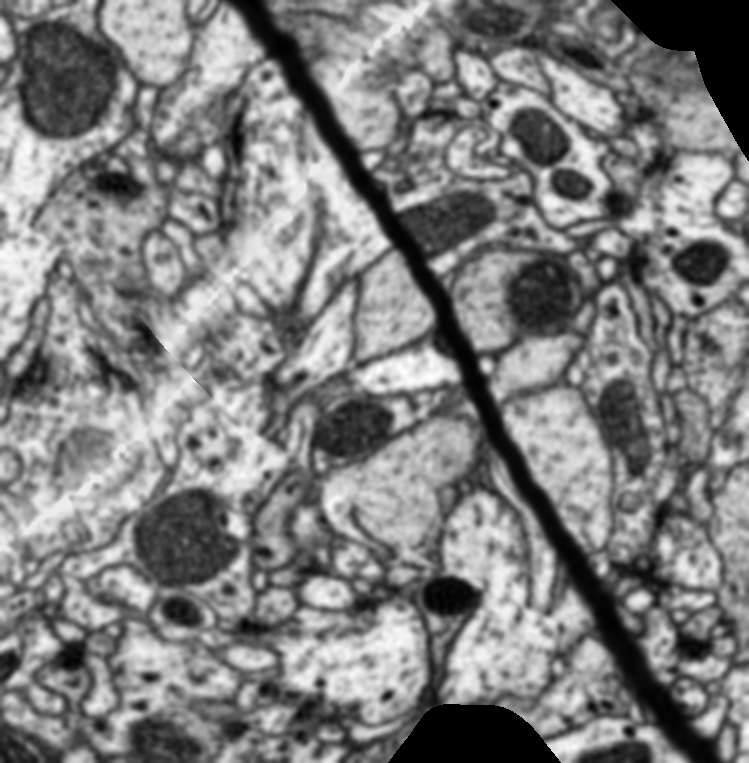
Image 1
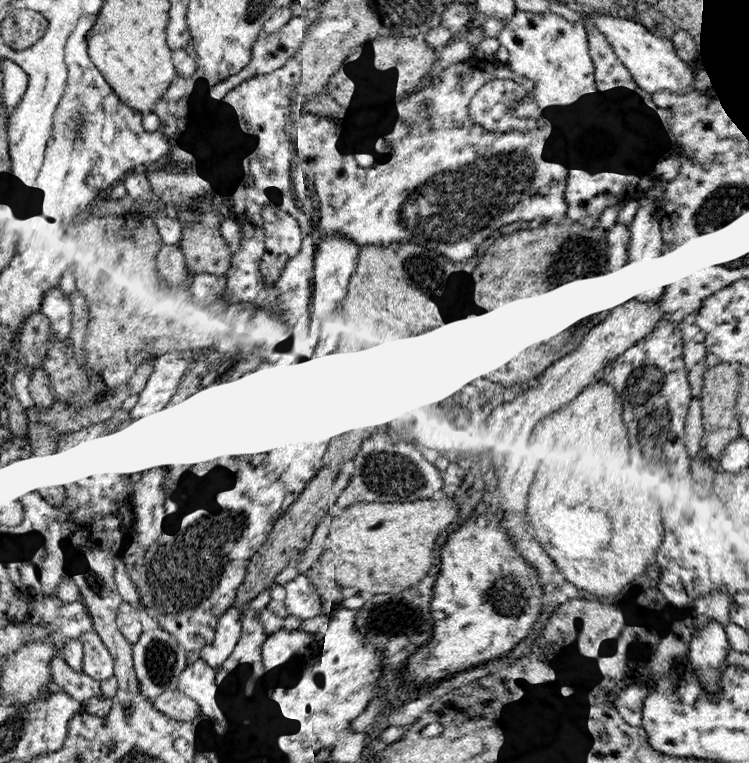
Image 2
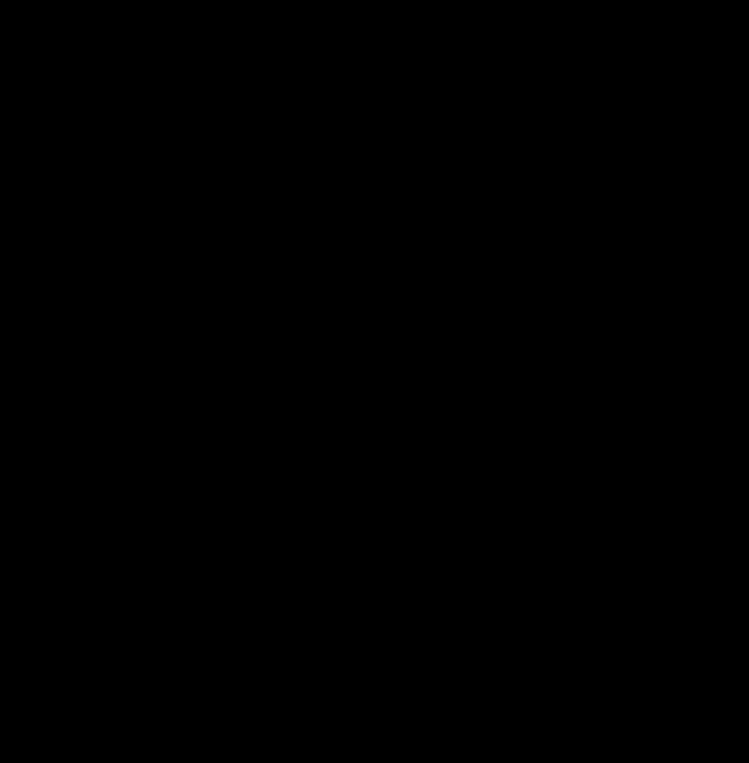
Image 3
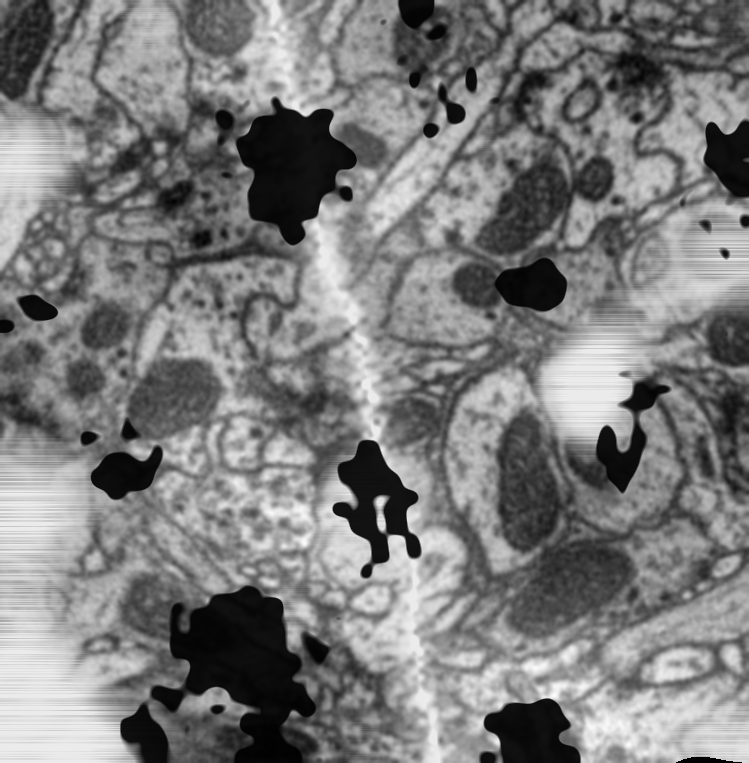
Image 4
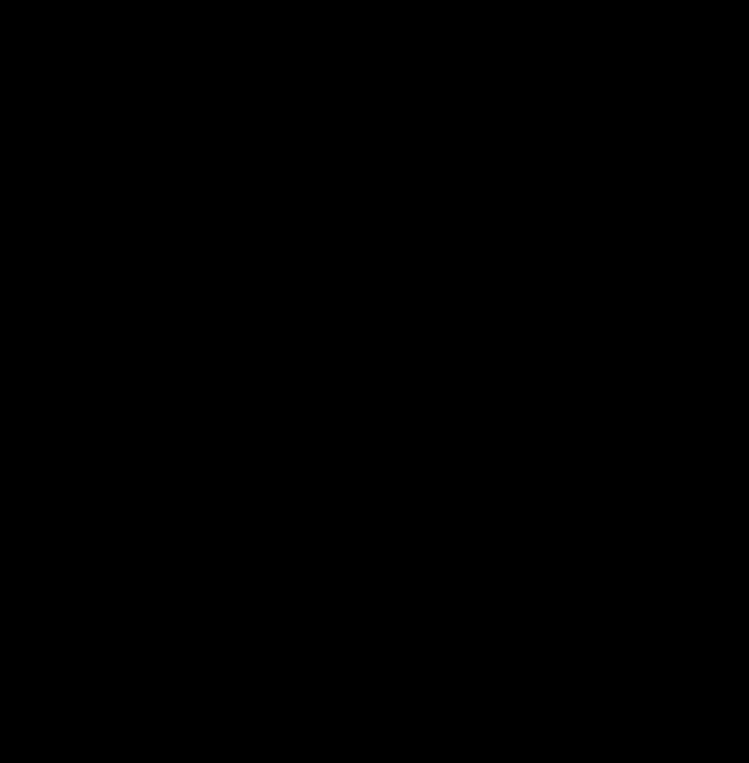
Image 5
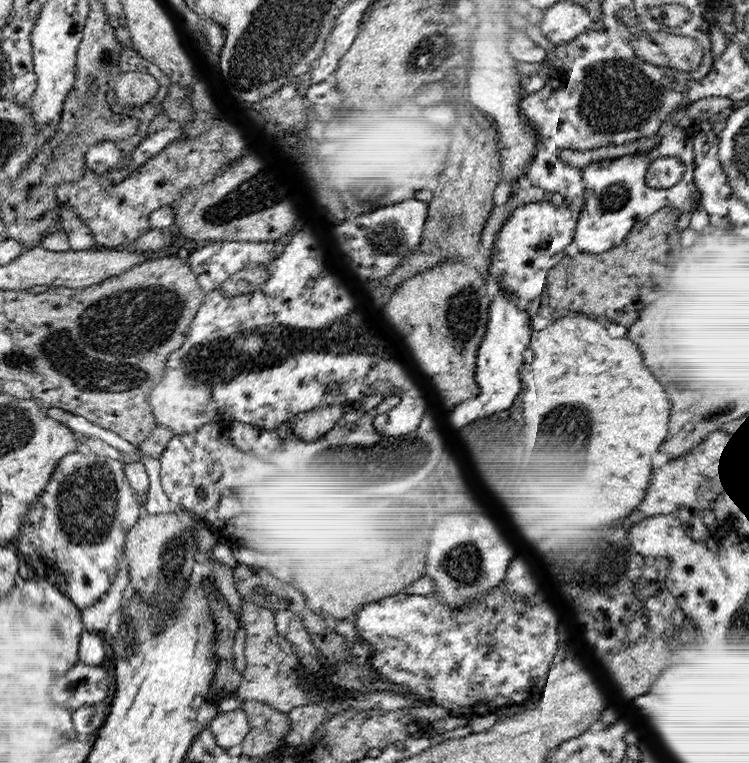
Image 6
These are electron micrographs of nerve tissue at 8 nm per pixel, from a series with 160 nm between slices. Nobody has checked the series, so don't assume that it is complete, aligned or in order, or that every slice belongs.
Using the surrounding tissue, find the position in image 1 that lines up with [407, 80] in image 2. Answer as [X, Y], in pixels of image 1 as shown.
[381, 129]

